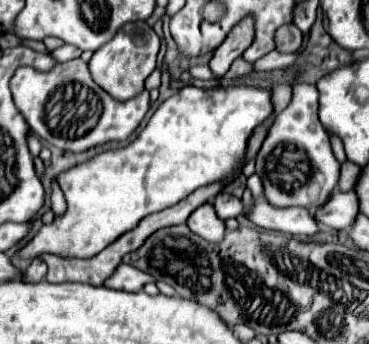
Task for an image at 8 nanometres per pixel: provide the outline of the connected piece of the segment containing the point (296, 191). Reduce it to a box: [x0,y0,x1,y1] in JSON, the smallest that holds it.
[256,83,340,211]

